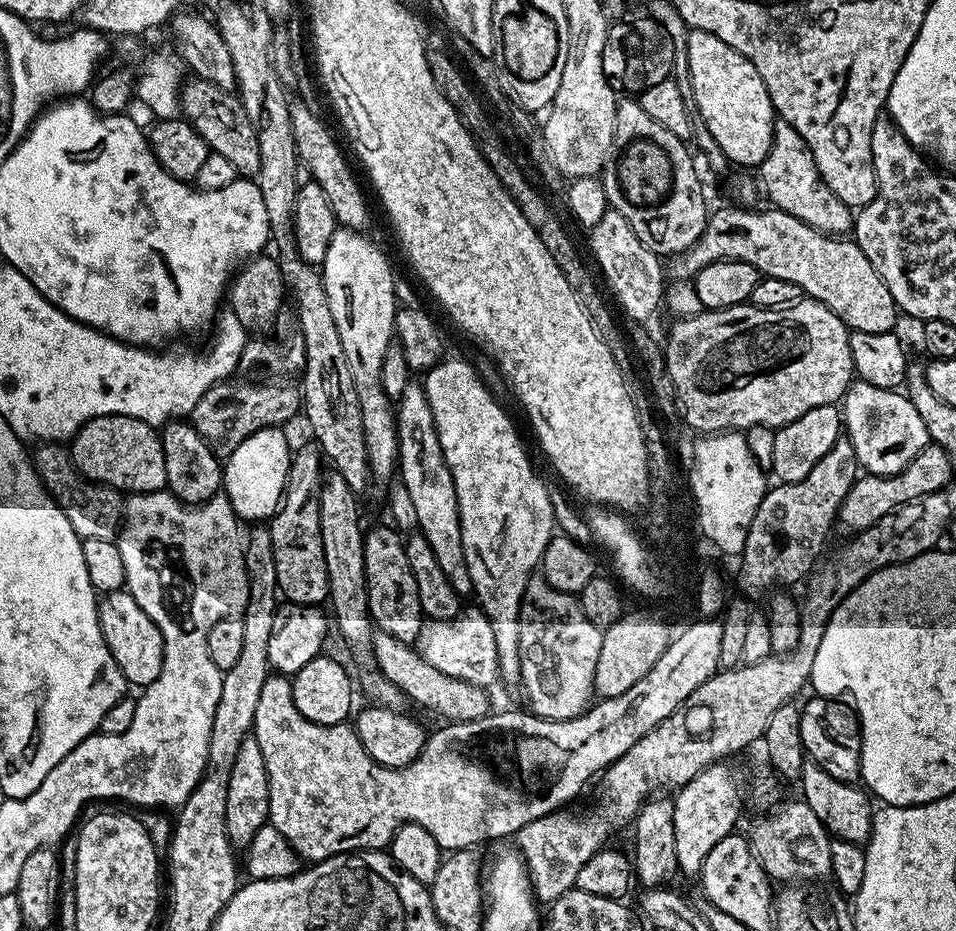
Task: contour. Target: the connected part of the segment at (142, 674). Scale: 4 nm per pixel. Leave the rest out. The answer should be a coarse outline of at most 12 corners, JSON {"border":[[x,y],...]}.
{"border":[[127,590],[98,607],[104,641],[129,685],[153,684],[164,639]]}

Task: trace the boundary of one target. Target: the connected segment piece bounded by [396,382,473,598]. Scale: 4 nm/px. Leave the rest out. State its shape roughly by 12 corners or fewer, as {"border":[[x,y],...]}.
{"border":[[419,383],[398,397],[398,480],[442,574],[472,579],[458,494]]}

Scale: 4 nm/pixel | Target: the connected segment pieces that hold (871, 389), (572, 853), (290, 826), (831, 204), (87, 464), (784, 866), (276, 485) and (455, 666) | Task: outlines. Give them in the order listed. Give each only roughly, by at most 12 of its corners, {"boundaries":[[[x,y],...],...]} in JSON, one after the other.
{"boundaries":[[[863,382],[844,393],[857,465],[902,471],[930,442],[903,391]],[[682,707],[600,776],[596,813],[517,832],[540,902],[662,786],[746,748],[740,716]],[[270,674],[251,735],[301,861],[384,850],[409,773]],[[782,119],[758,165],[771,207],[827,236],[854,212],[826,186],[810,146]],[[95,416],[70,444],[93,484],[165,491],[161,433]],[[803,799],[753,826],[769,881],[831,877],[829,834]],[[280,428],[256,432],[223,465],[241,521],[281,507],[293,458]],[[479,607],[431,621],[424,661],[485,690],[500,674]]]}

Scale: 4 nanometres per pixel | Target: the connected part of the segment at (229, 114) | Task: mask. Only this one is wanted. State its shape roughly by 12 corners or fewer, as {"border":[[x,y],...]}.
{"border":[[192,78],[183,115],[237,177],[259,174],[256,131],[235,91]]}

